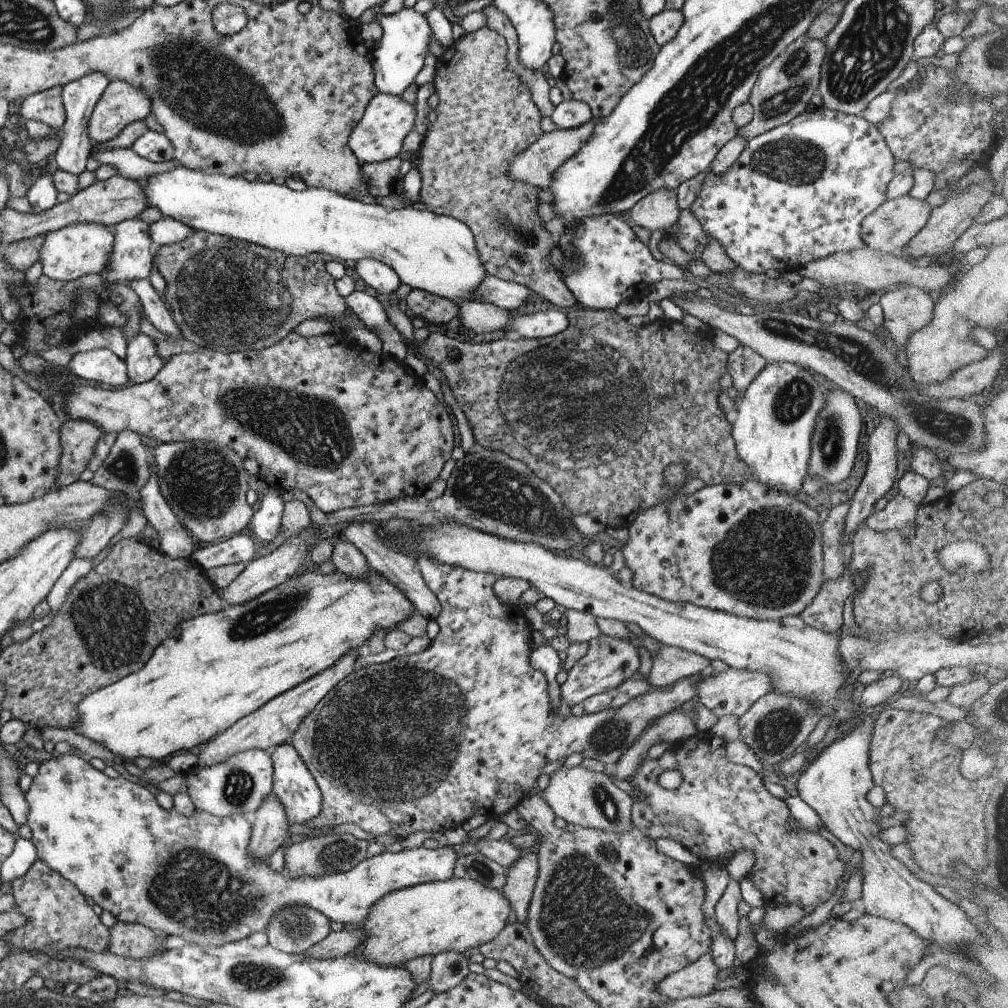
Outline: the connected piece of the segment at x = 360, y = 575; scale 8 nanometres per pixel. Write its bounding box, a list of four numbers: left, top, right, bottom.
[330,536,371,579]

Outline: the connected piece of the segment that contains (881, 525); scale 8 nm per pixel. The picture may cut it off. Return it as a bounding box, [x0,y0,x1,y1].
[863,492,919,539]

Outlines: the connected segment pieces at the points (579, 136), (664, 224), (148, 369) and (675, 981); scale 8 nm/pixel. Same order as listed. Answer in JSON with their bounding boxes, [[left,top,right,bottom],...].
[[508,117,600,188],[629,188,680,234],[125,333,163,384],[656,949,719,1001]]

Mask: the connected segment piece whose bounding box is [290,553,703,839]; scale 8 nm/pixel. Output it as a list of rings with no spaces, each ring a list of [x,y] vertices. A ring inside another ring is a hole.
[[[419,553],[418,555],[413,556],[414,565],[416,569],[419,571],[419,574],[422,576],[423,582],[427,585],[427,588],[434,594],[436,601],[440,606],[440,611],[438,617],[436,618],[435,622],[438,624],[439,633],[430,640],[429,646],[425,647],[425,650],[422,650],[418,653],[413,654],[405,654],[401,656],[397,656],[387,662],[384,663],[373,663],[369,666],[364,666],[359,670],[351,670],[349,674],[345,675],[345,678],[339,680],[339,682],[335,683],[335,686],[317,704],[313,707],[313,710],[310,710],[299,723],[299,726],[295,729],[295,732],[292,734],[290,738],[290,743],[295,747],[299,758],[303,761],[303,764],[307,767],[307,770],[311,773],[311,776],[314,778],[318,789],[320,790],[320,797],[321,797],[321,808],[320,811],[313,817],[310,818],[308,821],[305,821],[303,825],[307,826],[309,830],[319,830],[319,829],[329,829],[331,827],[335,827],[338,824],[343,824],[343,822],[352,822],[356,824],[361,829],[363,829],[367,834],[371,834],[371,836],[379,836],[379,834],[389,834],[389,836],[395,836],[395,838],[405,838],[407,835],[413,834],[417,831],[423,831],[424,833],[437,833],[445,831],[446,829],[453,829],[458,826],[461,826],[471,815],[474,813],[479,813],[485,816],[488,820],[492,817],[500,817],[505,814],[511,808],[515,808],[516,804],[525,796],[529,795],[527,792],[530,787],[535,787],[535,780],[537,776],[541,774],[541,770],[543,770],[543,766],[545,764],[549,764],[549,762],[555,762],[555,760],[561,760],[561,758],[567,758],[567,756],[571,756],[573,752],[581,752],[582,758],[593,758],[593,760],[598,760],[601,764],[605,764],[609,769],[613,766],[620,758],[623,756],[623,753],[630,747],[637,739],[638,736],[641,735],[646,728],[649,728],[649,725],[660,719],[662,716],[665,716],[667,713],[671,711],[677,710],[683,702],[687,702],[687,700],[693,698],[695,696],[694,688],[692,684],[697,677],[700,677],[703,672],[695,677],[689,677],[687,679],[683,679],[675,683],[673,688],[669,688],[669,690],[663,690],[663,692],[649,692],[648,694],[639,694],[636,697],[632,697],[625,704],[619,706],[617,708],[607,707],[598,713],[587,713],[581,714],[576,717],[573,715],[569,716],[561,716],[557,711],[552,711],[549,707],[549,696],[547,695],[547,679],[543,676],[542,672],[538,670],[531,669],[528,663],[528,656],[529,653],[532,651],[531,642],[530,642],[530,632],[531,626],[523,616],[522,612],[518,609],[516,605],[506,605],[501,604],[497,601],[497,598],[493,595],[491,590],[493,586],[493,582],[496,580],[496,576],[492,575],[491,573],[482,573],[481,571],[472,571],[461,568],[457,565],[450,565],[445,564],[435,559],[432,559],[430,556],[427,556],[425,553]]]

